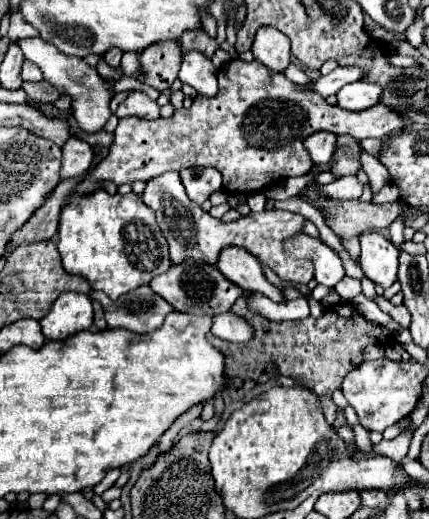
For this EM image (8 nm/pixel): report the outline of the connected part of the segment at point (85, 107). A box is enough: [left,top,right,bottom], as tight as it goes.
[19,38,160,132]

